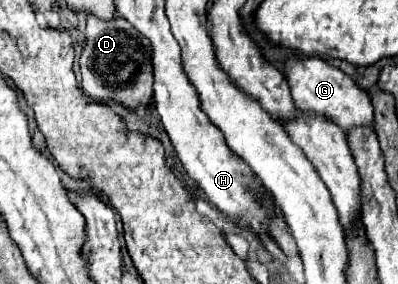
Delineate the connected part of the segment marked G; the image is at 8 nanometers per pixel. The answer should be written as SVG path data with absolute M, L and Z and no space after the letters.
M303 58L303 60L287 60L285 62L285 78L291 86L291 96L295 106L307 114L319 114L329 118L333 124L341 126L341 130L349 132L357 126L375 128L373 118L373 104L369 94L359 88L353 78L343 74L339 68L329 66L321 58Z

